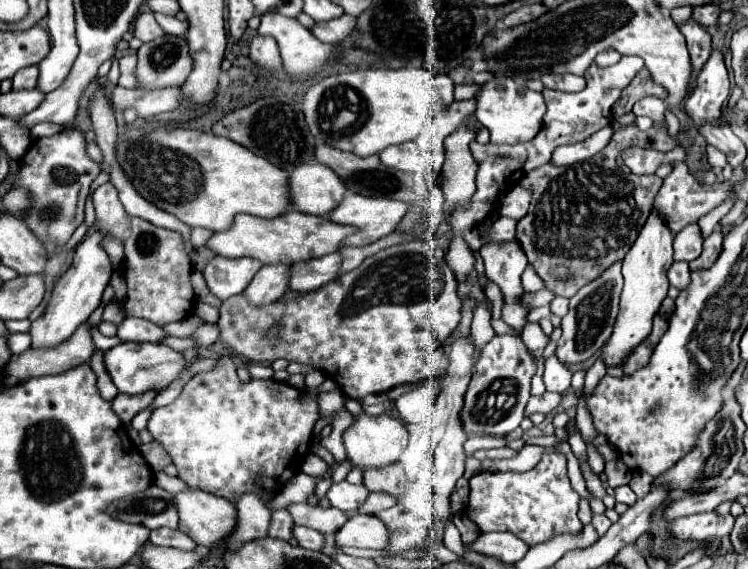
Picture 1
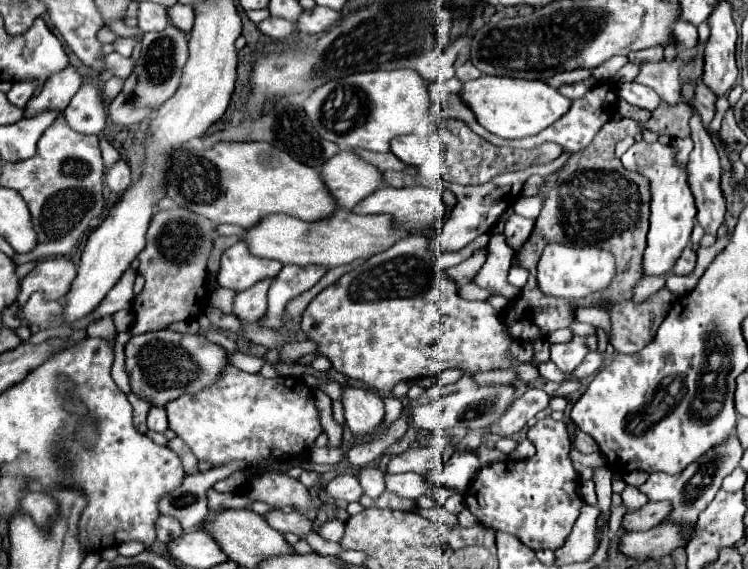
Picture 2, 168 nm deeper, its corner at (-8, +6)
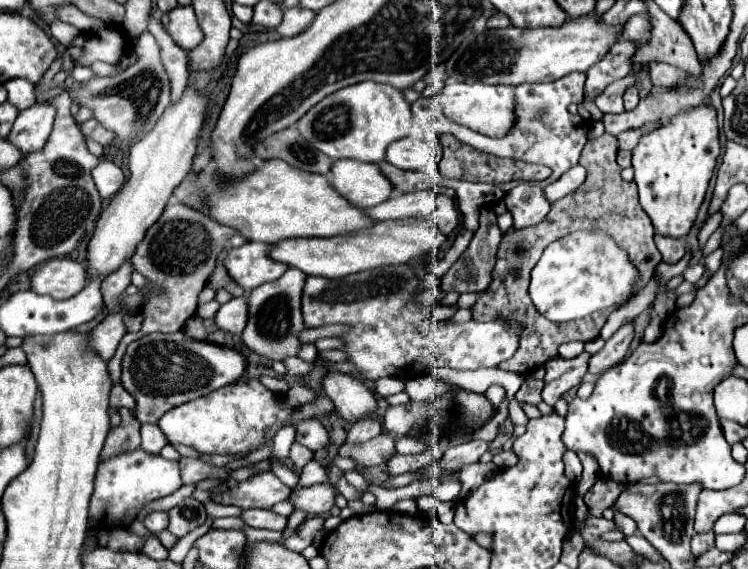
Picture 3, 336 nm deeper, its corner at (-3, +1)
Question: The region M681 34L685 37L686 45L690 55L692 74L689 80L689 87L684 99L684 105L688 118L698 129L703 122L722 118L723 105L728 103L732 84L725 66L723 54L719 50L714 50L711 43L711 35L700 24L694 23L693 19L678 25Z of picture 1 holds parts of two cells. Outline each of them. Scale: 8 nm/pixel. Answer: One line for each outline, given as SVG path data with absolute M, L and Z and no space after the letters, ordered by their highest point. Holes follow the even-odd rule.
M693 19L686 23L678 25L681 34L685 37L686 45L690 55L692 74L689 80L689 87L686 97L691 96L696 85L696 78L699 75L701 67L710 56L714 49L711 43L711 35L700 24L694 23Z
M713 49L696 78L693 93L684 99L686 114L697 129L703 122L722 118L723 105L730 98L732 84L723 60L723 54Z

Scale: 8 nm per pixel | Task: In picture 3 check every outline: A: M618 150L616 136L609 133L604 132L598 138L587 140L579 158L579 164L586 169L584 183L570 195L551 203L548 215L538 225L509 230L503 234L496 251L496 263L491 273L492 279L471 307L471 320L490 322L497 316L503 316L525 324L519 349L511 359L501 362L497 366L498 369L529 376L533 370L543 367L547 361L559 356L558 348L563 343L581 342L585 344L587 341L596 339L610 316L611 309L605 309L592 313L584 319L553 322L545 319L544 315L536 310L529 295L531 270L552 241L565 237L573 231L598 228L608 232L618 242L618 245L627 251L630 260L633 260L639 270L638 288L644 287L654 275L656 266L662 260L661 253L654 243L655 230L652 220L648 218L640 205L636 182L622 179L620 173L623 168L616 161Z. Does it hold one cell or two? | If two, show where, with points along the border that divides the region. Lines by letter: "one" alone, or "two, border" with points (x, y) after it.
A: one

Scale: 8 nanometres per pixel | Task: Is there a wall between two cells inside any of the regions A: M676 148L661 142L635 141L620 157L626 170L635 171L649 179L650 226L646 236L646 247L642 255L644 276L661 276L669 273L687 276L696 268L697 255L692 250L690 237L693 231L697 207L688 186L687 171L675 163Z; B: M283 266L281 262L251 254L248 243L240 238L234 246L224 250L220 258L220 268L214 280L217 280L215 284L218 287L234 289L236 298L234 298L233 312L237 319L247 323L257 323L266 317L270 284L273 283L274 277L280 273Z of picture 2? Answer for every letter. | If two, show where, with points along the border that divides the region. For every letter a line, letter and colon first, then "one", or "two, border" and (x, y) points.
A: two, border (690, 244), (682, 250), (672, 266), (672, 272)
B: two, border (273, 278), (268, 277), (259, 280), (247, 289), (243, 288), (236, 293)

